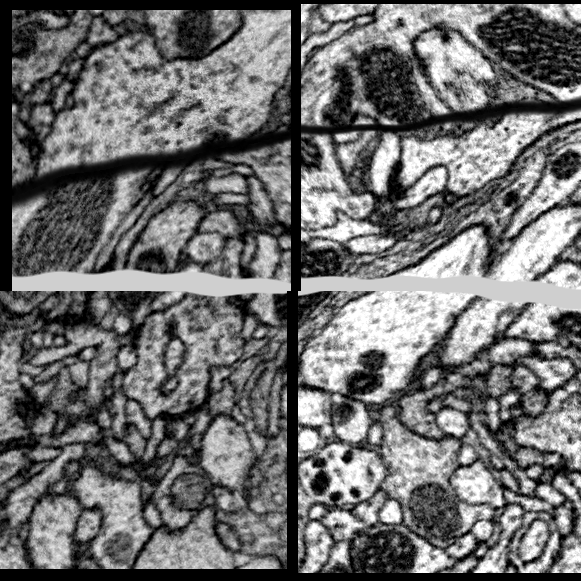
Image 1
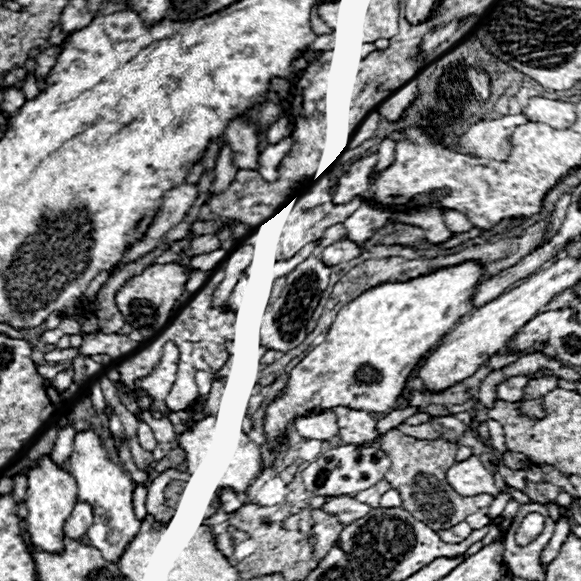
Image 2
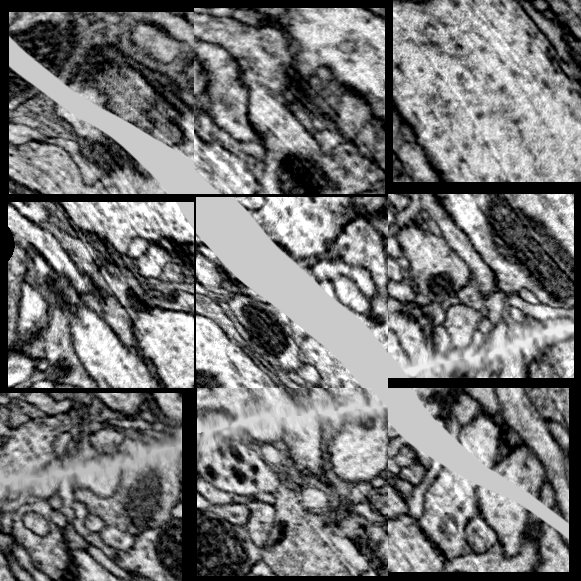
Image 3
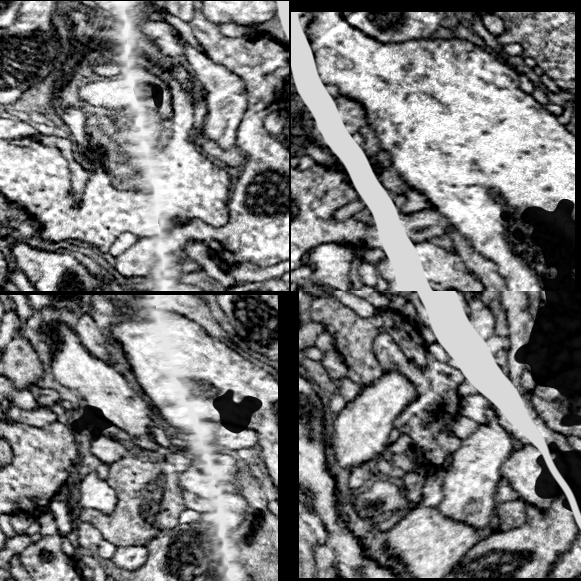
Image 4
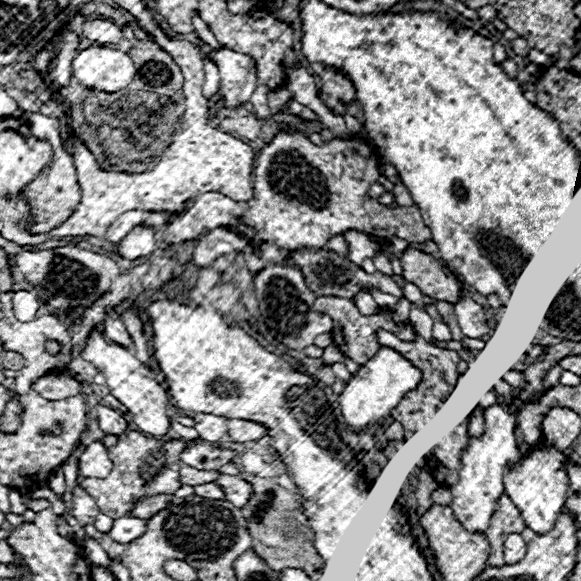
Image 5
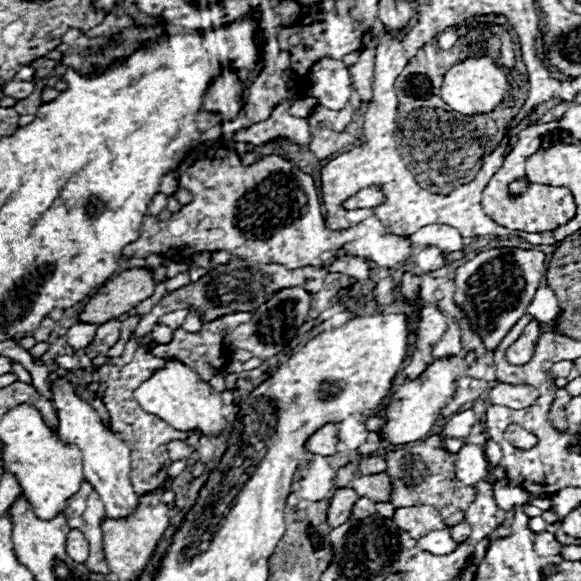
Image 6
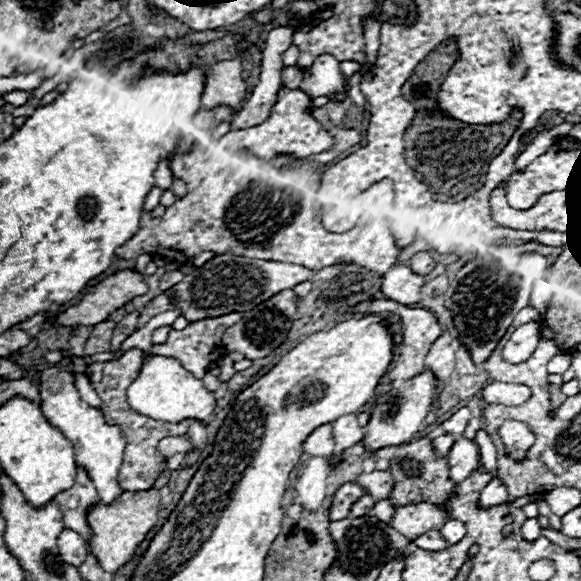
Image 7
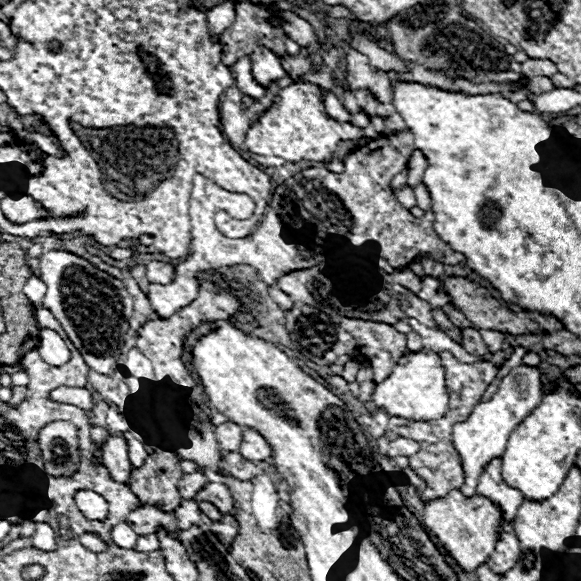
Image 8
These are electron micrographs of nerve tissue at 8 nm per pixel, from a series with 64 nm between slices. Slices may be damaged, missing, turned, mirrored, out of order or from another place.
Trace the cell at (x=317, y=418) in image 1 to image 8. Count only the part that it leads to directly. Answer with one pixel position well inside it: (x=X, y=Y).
(x=254, y=448)

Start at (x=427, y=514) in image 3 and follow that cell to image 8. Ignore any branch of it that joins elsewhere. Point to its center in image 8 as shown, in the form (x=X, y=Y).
(x=484, y=437)

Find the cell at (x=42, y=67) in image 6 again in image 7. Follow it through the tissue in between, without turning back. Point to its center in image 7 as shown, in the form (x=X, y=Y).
(x=148, y=27)

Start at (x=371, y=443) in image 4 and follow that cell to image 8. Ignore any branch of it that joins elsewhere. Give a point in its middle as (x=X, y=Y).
(x=416, y=391)

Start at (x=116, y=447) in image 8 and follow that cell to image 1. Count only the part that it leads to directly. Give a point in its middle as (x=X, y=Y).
(x=475, y=485)

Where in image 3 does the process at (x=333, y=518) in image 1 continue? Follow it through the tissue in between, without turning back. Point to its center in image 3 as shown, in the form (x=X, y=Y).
(x=238, y=514)

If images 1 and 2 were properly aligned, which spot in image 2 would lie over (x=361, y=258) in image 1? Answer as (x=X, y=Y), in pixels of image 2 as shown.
(x=344, y=263)

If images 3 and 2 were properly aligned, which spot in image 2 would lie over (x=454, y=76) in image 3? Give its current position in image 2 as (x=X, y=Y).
(x=146, y=103)

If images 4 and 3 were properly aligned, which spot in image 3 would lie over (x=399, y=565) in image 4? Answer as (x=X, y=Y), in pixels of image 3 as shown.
(x=390, y=561)

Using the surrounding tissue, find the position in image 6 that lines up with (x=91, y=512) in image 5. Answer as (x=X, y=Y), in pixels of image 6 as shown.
(x=476, y=518)

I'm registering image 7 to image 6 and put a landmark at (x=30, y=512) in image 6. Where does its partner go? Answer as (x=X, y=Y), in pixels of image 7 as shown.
(x=25, y=510)

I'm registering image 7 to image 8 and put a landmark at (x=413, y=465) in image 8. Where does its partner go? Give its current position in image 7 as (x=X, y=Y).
(x=162, y=463)

